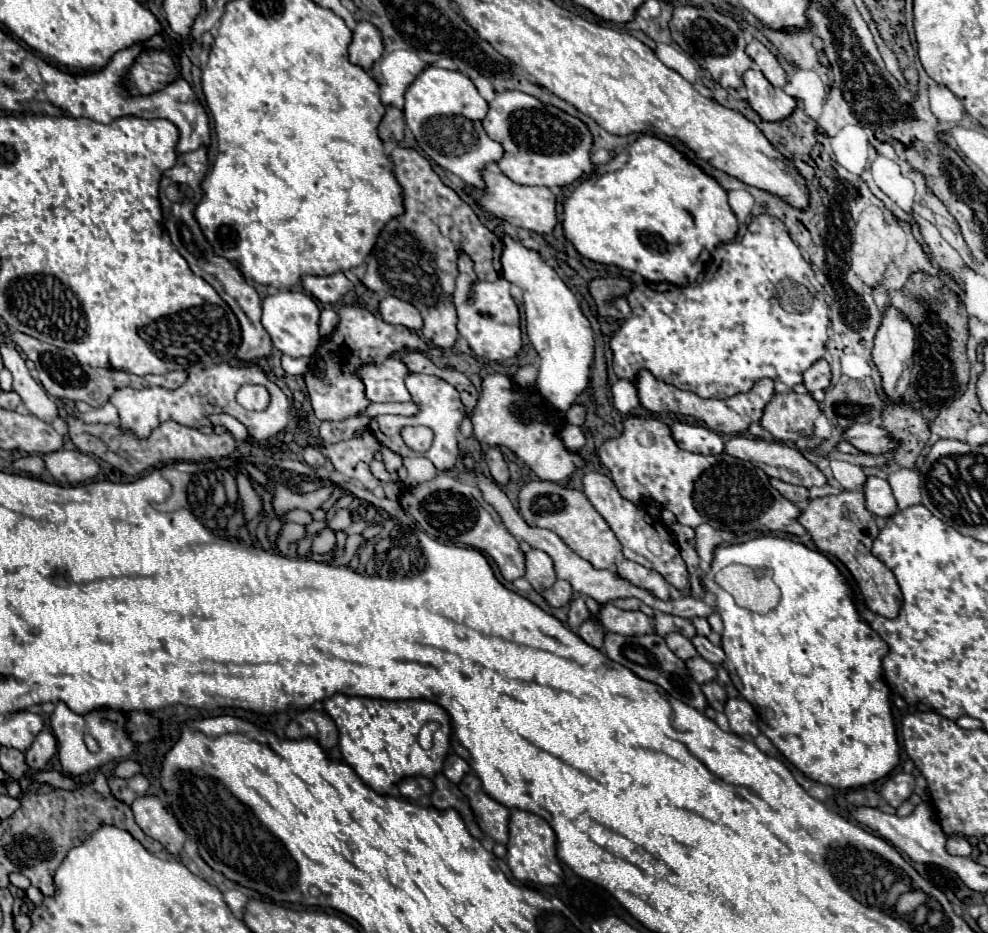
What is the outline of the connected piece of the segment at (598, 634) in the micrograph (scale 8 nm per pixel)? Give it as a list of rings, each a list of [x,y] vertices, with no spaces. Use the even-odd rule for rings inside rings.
[[[590,618],[590,620],[586,620],[586,622],[580,626],[578,636],[580,636],[584,642],[588,642],[590,646],[594,646],[594,648],[602,648],[604,628],[600,626],[600,622],[596,622],[596,620]]]

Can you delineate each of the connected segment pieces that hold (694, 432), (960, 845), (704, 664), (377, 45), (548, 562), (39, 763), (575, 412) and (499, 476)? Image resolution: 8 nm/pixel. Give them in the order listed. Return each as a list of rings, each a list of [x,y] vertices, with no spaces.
[[[676,422],[672,426],[672,436],[676,444],[688,452],[698,452],[698,454],[722,454],[724,452],[722,438],[704,426],[690,426],[690,424]]]
[[[958,834],[948,836],[948,840],[946,840],[946,850],[948,850],[952,856],[970,856],[970,852],[972,852],[970,842],[968,842],[964,836],[958,836]]]
[[[694,656],[694,658],[686,660],[686,666],[698,684],[704,684],[704,682],[710,682],[716,678],[716,666],[710,664],[708,660],[704,660],[702,656]]]
[[[360,20],[354,28],[354,36],[352,36],[348,52],[350,52],[350,62],[352,64],[358,64],[364,70],[370,70],[372,64],[384,52],[380,30],[374,24],[370,24],[366,20]]]
[[[542,550],[528,552],[526,554],[526,580],[532,584],[536,592],[542,592],[548,586],[552,586],[558,580],[552,558],[544,554]]]
[[[44,730],[36,738],[36,770],[44,770],[50,758],[56,754],[56,738]]]
[[[574,404],[574,406],[566,412],[568,424],[574,424],[574,426],[584,426],[584,422],[586,422],[586,412],[588,412],[588,408],[586,408],[584,404]]]
[[[496,446],[486,448],[486,452],[484,452],[484,460],[486,460],[486,464],[488,464],[488,468],[490,468],[490,476],[494,478],[496,484],[502,486],[502,484],[506,484],[506,482],[510,480],[508,464],[506,464],[506,460],[504,460],[500,448],[496,448]]]

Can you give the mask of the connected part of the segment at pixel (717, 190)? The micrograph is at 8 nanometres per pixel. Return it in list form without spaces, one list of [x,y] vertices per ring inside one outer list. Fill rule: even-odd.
[[[652,134],[638,136],[634,144],[614,156],[610,170],[604,166],[604,172],[594,172],[576,186],[572,196],[564,202],[562,226],[566,238],[582,256],[638,272],[650,282],[670,282],[678,286],[694,282],[712,250],[722,242],[734,240],[738,234],[738,218],[728,206],[726,190],[672,144]]]

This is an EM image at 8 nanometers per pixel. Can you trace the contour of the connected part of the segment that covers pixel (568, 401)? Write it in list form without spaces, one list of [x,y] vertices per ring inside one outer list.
[[[502,236],[502,276],[520,286],[524,290],[524,312],[528,338],[534,344],[538,356],[542,358],[538,370],[538,392],[556,408],[556,406],[572,406],[576,396],[588,386],[592,354],[594,354],[594,336],[590,322],[580,312],[580,306],[570,292],[570,288],[562,282],[552,266],[544,262],[544,258],[526,248],[522,242],[512,236]]]

